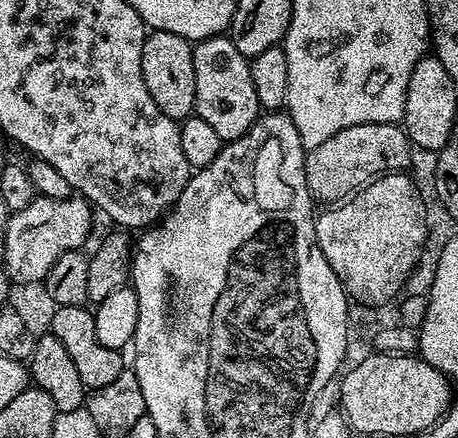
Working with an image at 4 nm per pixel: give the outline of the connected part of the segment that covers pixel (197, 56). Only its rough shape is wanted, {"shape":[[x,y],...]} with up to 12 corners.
{"shape":[[226,35],[193,46],[194,113],[223,143],[260,116],[250,61]]}

